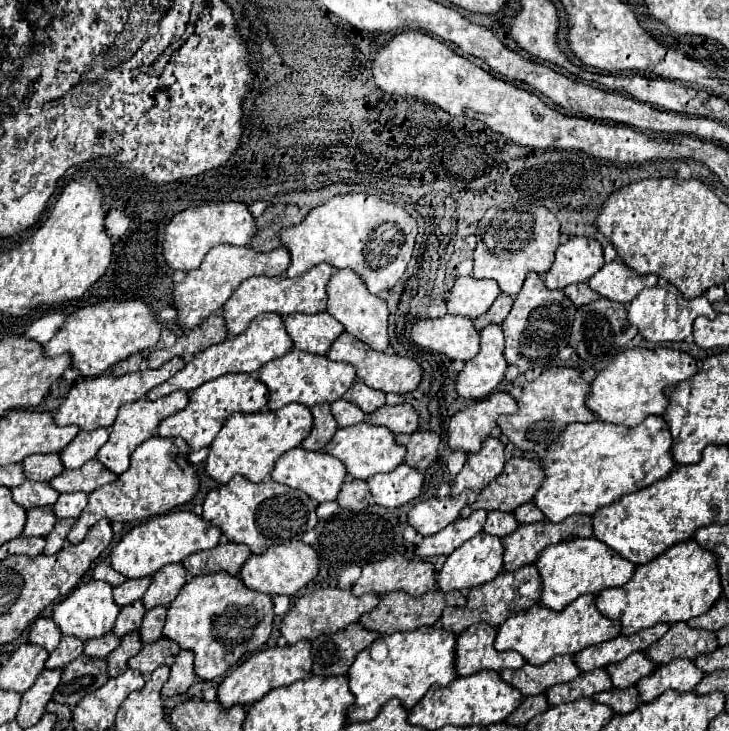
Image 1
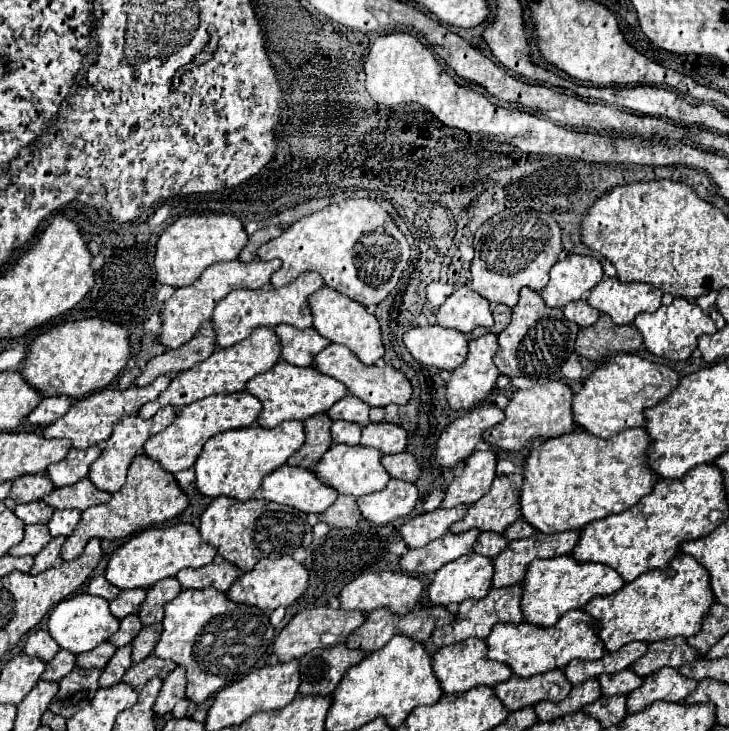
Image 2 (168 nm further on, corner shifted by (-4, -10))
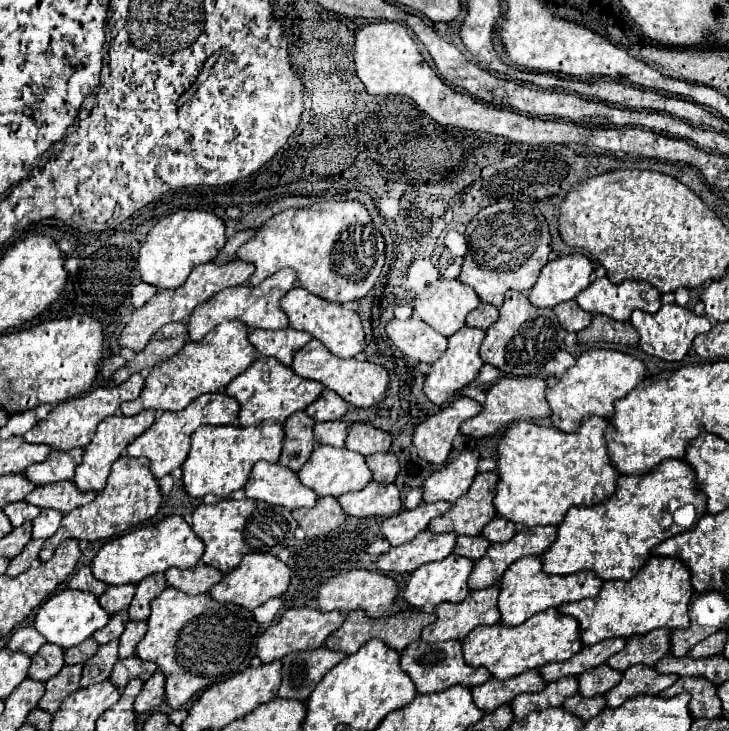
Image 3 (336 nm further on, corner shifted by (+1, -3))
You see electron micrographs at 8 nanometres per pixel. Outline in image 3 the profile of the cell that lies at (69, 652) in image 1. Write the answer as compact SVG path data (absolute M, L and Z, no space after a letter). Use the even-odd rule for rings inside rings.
M44 644L36 656L32 656L32 666L28 678L46 682L54 674L58 674L64 666L64 650L56 644Z

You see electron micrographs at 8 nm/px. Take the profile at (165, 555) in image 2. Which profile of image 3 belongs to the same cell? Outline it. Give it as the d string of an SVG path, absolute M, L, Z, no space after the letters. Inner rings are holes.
M168 516L156 524L134 528L132 532L106 542L92 560L92 572L98 580L120 586L138 584L144 576L166 572L168 568L194 568L204 552L202 540L192 532L182 516Z

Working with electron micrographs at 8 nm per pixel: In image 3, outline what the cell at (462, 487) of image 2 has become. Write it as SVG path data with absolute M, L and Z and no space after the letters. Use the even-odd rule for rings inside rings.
M464 450L456 460L434 472L422 486L424 502L456 502L460 496L464 496L464 492L468 492L474 476L478 474L478 462L478 450Z

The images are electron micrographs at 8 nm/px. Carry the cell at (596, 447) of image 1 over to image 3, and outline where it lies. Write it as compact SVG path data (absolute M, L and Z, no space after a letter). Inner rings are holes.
M592 416L582 422L578 432L558 432L552 426L536 426L534 422L512 422L502 440L498 442L498 468L500 482L494 496L494 508L500 516L512 520L514 524L522 524L526 528L534 526L558 526L566 516L570 506L596 506L604 502L612 492L616 492L616 480L620 472L612 466L608 444L604 440L604 432L610 426L606 418Z

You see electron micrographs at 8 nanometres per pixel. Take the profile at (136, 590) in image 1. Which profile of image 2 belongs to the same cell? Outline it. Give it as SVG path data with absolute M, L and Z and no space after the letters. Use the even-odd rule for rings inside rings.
M129 589L129 591L121 591L111 603L111 613L121 621L127 615L133 615L139 611L143 599L145 599L145 589Z

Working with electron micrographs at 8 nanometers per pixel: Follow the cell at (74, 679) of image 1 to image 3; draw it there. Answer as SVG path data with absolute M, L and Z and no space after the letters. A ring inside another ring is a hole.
M80 664L64 666L56 676L52 676L46 682L46 694L42 696L38 708L54 714L60 708L64 696L70 696L72 692L80 690L80 676L82 676Z

